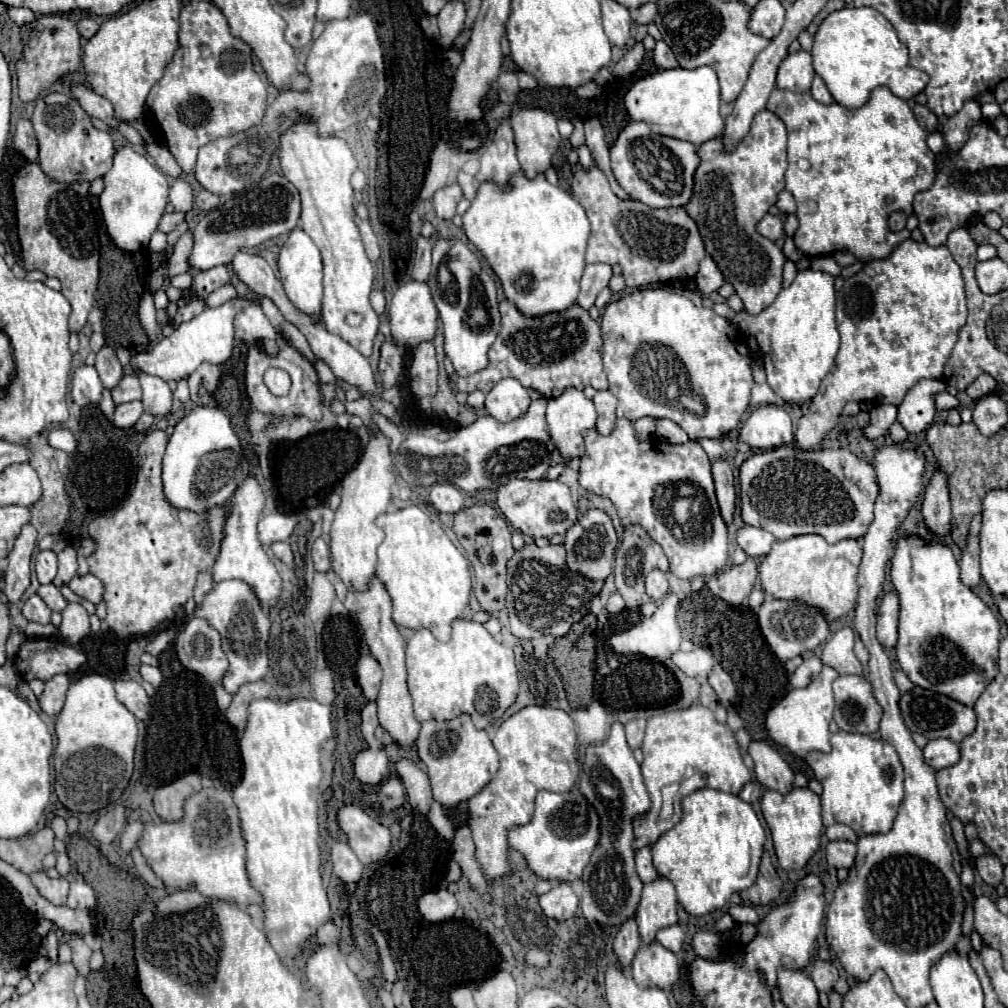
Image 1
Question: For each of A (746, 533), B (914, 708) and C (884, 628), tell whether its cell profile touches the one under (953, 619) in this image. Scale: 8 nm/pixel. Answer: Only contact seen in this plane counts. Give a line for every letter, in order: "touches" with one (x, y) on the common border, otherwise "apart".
A: apart
B: touches (945, 695)
C: touches (897, 620)

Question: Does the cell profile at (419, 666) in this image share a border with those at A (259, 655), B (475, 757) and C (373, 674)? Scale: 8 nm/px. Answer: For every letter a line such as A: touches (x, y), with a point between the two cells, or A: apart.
A: apart
B: touches (457, 716)
C: apart

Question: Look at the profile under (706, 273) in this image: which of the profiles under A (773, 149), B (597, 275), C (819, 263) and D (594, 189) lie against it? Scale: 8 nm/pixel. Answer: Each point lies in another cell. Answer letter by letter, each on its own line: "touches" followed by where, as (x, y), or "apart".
A: touches (717, 266)
B: apart
C: apart
D: touches (698, 266)

